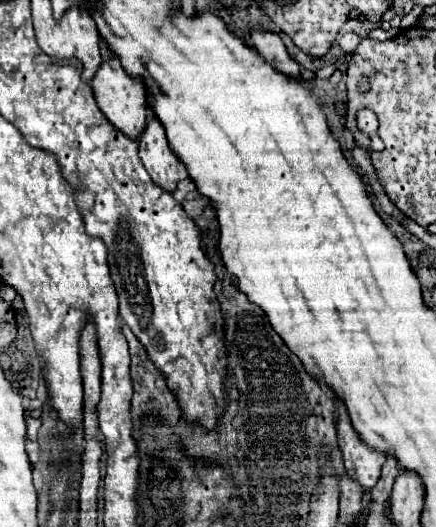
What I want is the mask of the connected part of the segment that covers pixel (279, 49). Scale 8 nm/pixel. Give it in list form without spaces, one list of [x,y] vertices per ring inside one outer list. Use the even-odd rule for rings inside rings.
[[[251,27],[251,39],[255,49],[259,49],[259,53],[263,53],[263,57],[267,57],[267,61],[279,69],[281,73],[299,77],[299,65],[289,57],[283,39],[277,33],[259,29],[259,27]]]

